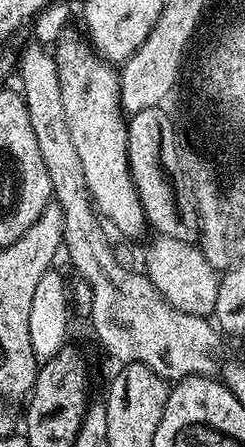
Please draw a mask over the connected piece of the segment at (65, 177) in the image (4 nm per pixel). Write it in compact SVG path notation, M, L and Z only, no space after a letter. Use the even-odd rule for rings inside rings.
M30 45L17 58L18 85L29 108L29 121L33 123L33 133L37 136L37 148L41 148L41 160L45 160L45 168L49 172L51 193L65 216L65 254L71 257L78 277L87 282L93 292L89 325L95 329L104 352L116 358L119 364L145 364L145 368L153 368L157 376L168 380L192 378L194 374L214 375L220 331L207 318L186 315L171 307L145 273L116 261L113 245L103 235L104 223L87 190L81 156L77 156L77 147L73 145L69 127L65 125L55 55L46 45Z

